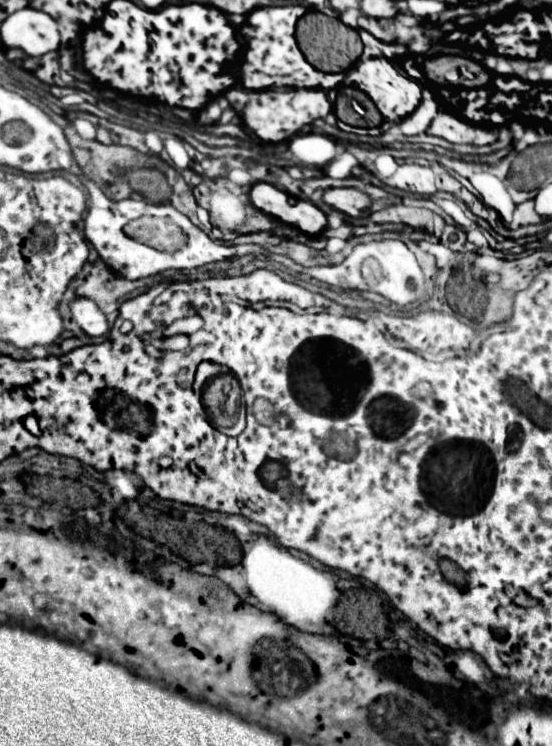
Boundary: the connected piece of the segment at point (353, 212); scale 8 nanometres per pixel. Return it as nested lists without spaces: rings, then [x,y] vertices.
[[[331,187],[325,189],[323,193],[323,201],[331,207],[335,207],[337,211],[351,215],[351,217],[361,217],[369,213],[371,207],[371,199],[367,193],[353,189],[353,187]]]

